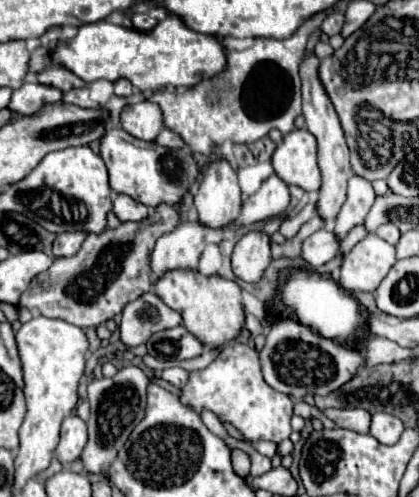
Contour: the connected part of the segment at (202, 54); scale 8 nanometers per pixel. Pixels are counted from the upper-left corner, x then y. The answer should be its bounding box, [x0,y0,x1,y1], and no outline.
[47,16,227,92]

